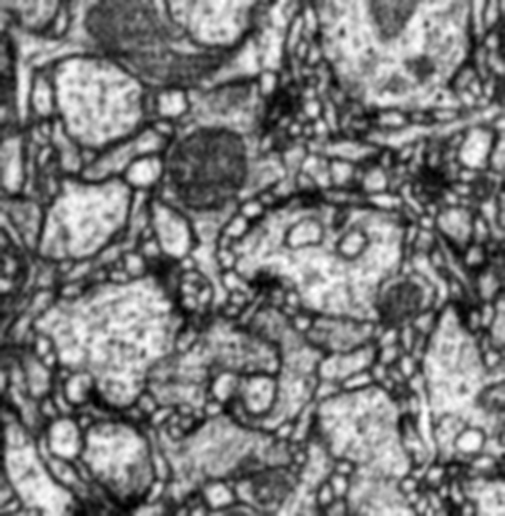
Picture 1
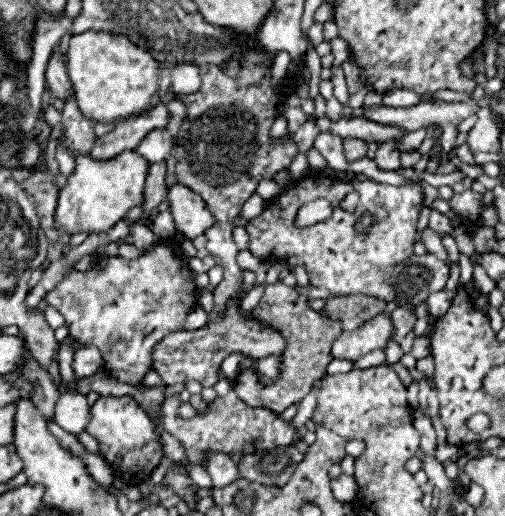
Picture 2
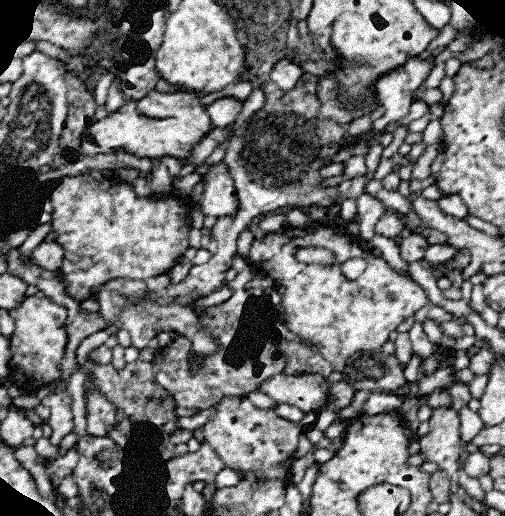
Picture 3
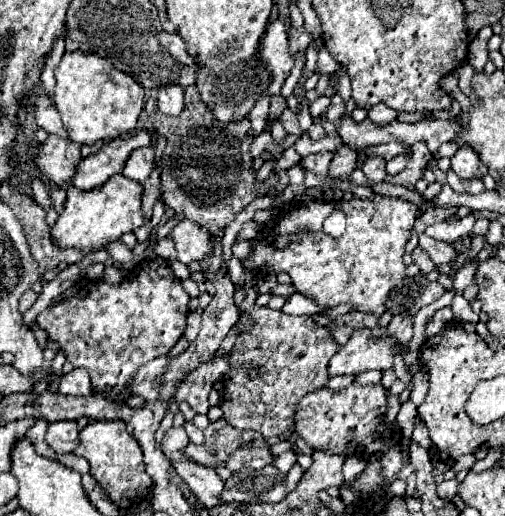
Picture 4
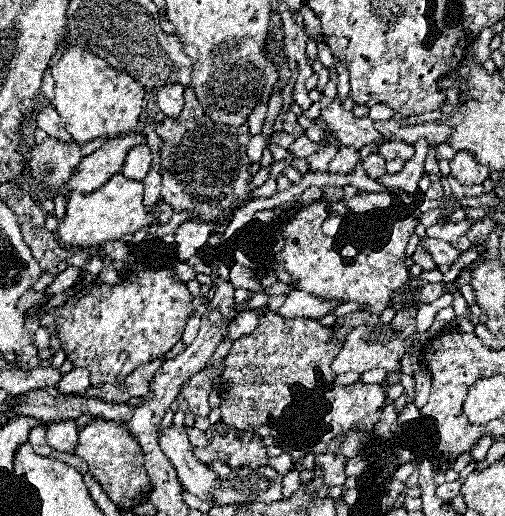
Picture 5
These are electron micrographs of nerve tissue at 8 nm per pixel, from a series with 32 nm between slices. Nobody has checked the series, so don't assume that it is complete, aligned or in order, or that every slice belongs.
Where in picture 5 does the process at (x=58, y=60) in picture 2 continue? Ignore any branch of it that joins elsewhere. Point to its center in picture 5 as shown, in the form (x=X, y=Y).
(x=47, y=119)

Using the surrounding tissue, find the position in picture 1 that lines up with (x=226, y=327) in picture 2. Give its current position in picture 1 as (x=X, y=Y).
(x=216, y=350)

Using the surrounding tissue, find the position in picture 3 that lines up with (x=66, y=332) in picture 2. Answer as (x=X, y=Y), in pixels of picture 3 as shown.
(x=47, y=221)

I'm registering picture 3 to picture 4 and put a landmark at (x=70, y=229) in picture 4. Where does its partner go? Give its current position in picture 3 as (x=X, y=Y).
(x=106, y=140)

